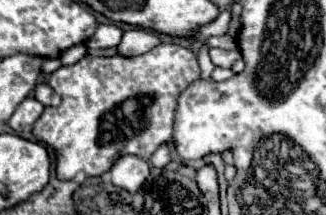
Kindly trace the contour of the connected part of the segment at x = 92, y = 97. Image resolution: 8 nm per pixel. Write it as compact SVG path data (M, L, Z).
M159 44L141 56L83 56L71 66L61 66L49 76L49 86L61 96L57 108L45 108L33 126L39 142L45 142L57 152L57 176L61 180L75 178L77 172L99 176L113 166L121 154L137 154L149 160L155 148L167 142L173 134L173 118L181 92L199 78L197 56L179 44Z

